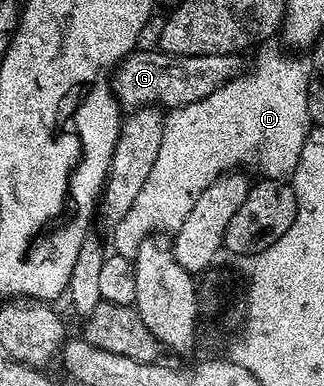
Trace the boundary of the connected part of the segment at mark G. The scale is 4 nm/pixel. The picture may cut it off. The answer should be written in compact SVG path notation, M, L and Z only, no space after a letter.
M135 49L115 67L111 75L114 98L123 113L158 105L171 110L198 102L243 71L239 54L209 54L208 56L176 57L155 49Z

